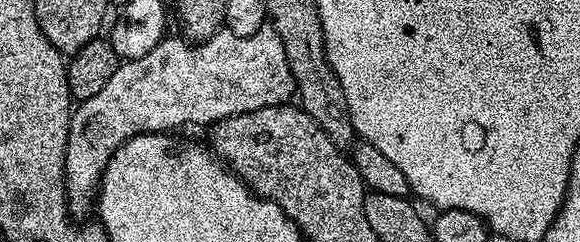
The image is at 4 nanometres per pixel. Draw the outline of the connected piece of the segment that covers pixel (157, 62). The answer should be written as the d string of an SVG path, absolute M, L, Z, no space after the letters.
M265 23L261 28L249 36L235 36L232 32L226 29L220 29L206 40L195 43L188 43L184 38L171 37L171 35L164 37L159 43L153 47L152 51L141 56L139 59L122 60L115 68L113 75L109 77L108 82L105 83L96 95L91 96L89 99L80 102L71 113L71 122L69 123L69 135L67 136L67 154L63 160L63 179L65 182L65 198L69 206L70 212L83 213L87 209L87 204L92 204L93 198L96 196L99 188L99 182L103 176L103 168L106 167L112 154L119 145L130 137L135 137L138 133L165 133L168 131L175 131L178 125L204 125L210 126L216 121L223 118L232 117L235 114L245 114L249 111L260 110L261 107L277 106L286 104L294 94L294 81L292 73L288 69L288 60L285 59L284 44L279 41L274 28L270 24Z

